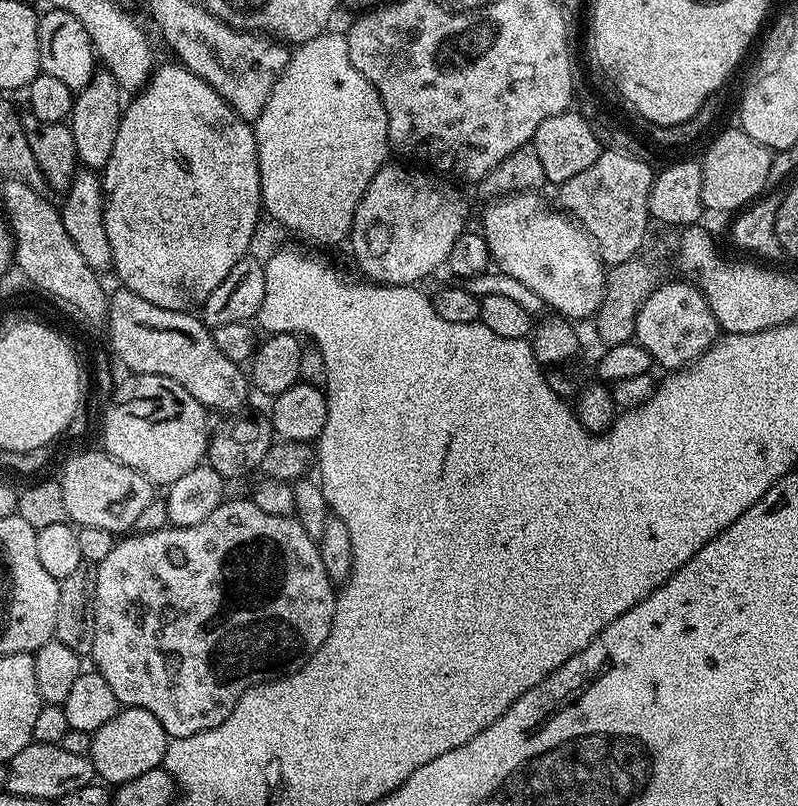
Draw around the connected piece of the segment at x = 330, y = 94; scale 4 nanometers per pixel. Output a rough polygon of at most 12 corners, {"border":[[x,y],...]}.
{"border":[[329,30],[254,121],[260,199],[316,244],[352,234],[389,163],[378,90]]}

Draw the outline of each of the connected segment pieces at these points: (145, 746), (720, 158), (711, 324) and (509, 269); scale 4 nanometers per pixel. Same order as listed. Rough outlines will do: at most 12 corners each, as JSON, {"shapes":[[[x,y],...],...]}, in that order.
{"shapes":[[[121,707],[92,733],[115,786],[161,767],[170,737],[150,710]],[[739,127],[705,150],[709,213],[747,208],[769,187],[773,153]],[[662,282],[635,343],[664,370],[688,367],[722,329],[700,289]],[[539,191],[487,205],[491,263],[553,313],[595,317],[605,265]]]}

